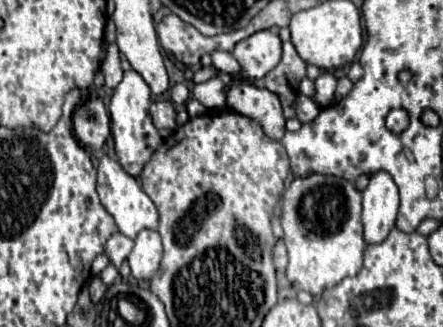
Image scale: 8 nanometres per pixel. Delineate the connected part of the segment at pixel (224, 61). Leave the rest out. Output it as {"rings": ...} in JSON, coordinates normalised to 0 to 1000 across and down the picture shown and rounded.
{"rings":[[[483,156],[483,162],[479,162],[479,199],[483,199],[488,211],[510,217],[510,223],[533,223],[533,217],[542,217],[537,187],[533,187],[515,156]]]}

